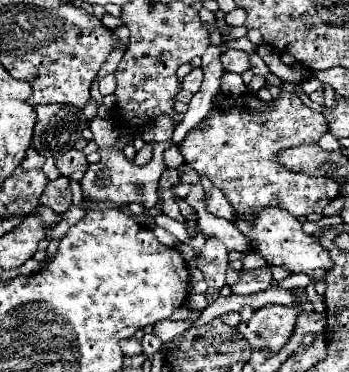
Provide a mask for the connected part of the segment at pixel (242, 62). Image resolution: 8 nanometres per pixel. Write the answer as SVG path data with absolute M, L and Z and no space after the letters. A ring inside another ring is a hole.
M239 51L239 53L223 53L221 55L221 61L223 61L223 67L225 71L233 71L233 73L245 73L247 69L251 69L251 63L249 63L249 55L245 51Z

